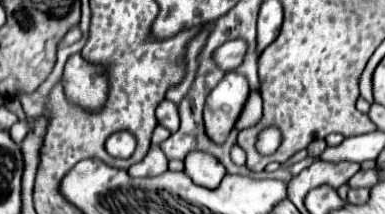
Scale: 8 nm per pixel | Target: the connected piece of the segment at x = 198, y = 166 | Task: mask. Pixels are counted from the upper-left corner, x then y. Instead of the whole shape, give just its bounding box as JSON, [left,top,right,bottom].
[184,152,226,188]

